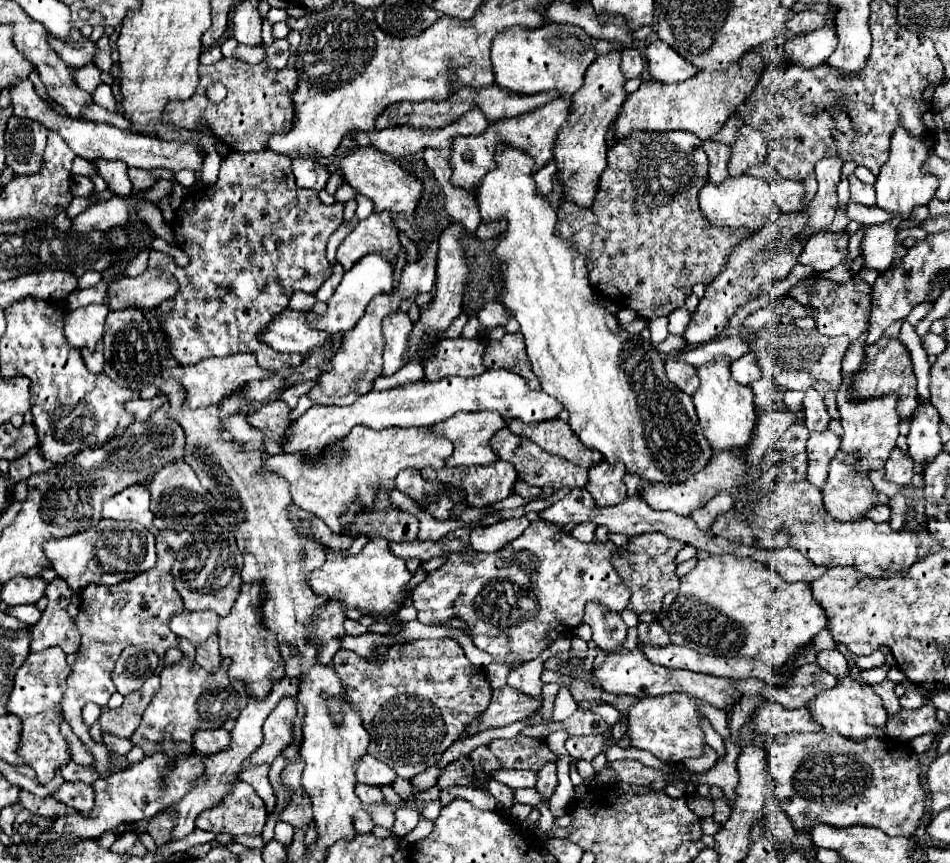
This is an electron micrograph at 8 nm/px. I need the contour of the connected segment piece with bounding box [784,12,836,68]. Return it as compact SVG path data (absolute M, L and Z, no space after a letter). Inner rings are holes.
M832 12L826 14L826 24L820 30L800 34L784 44L784 56L790 58L786 66L814 68L824 62L836 48L836 36L832 34Z

